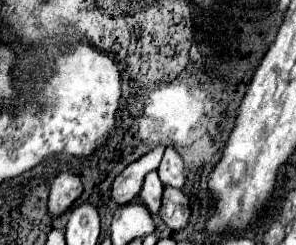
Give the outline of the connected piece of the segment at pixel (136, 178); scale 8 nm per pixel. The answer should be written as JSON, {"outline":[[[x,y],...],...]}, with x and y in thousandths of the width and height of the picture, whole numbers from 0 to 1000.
{"outline":[[[537,592],[517,616],[503,616],[497,633],[483,633],[470,657],[456,657],[416,690],[416,706],[389,731],[382,780],[375,780],[375,804],[389,829],[402,829],[402,837],[443,829],[476,788],[490,714],[537,682],[551,616],[557,616],[557,600]]]}

